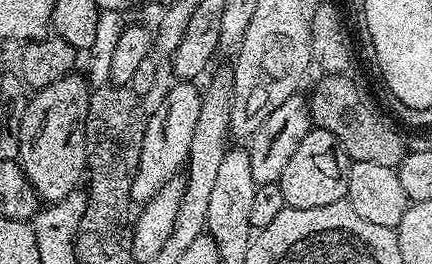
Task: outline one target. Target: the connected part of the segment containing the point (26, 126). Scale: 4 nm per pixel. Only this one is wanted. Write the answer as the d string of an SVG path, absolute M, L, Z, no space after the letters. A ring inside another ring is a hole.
M70 74L58 76L48 86L29 93L23 99L22 117L16 126L16 160L39 193L62 194L79 183L86 162L87 103L87 97L82 97L81 86Z

